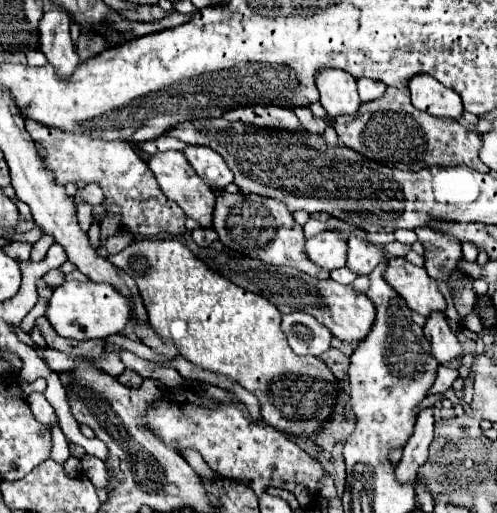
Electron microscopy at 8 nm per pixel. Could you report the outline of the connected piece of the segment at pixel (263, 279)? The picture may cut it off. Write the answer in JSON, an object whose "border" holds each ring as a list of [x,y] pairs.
{"border":[[[214,241],[210,247],[202,249],[198,257],[216,273],[222,277],[230,279],[232,283],[262,295],[270,303],[278,307],[280,313],[290,313],[290,311],[306,311],[312,313],[322,325],[326,325],[334,337],[338,337],[344,343],[360,343],[366,333],[370,331],[374,323],[374,303],[366,297],[366,293],[356,291],[352,285],[340,285],[332,279],[320,281],[314,279],[302,271],[296,271],[294,267],[274,267],[266,265],[260,259],[252,259],[246,255],[240,255],[236,251],[230,251],[224,247],[224,243]]]}

